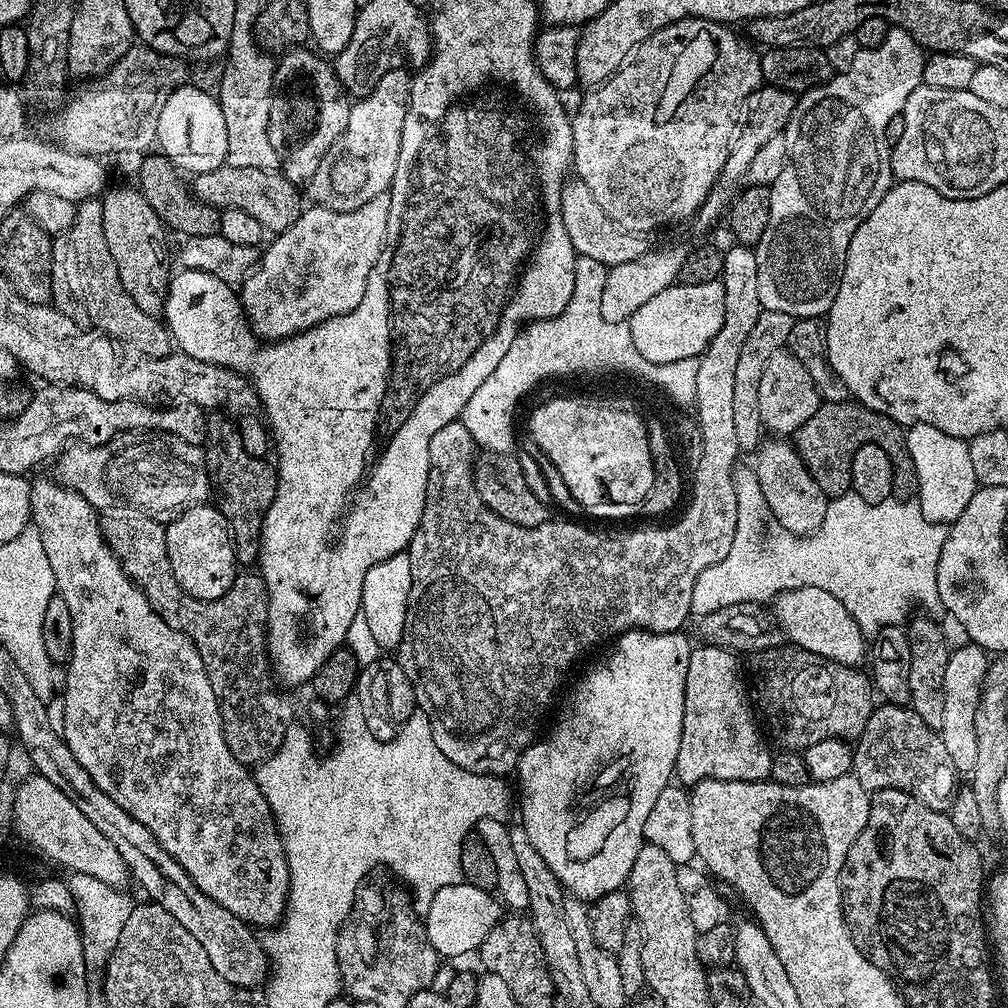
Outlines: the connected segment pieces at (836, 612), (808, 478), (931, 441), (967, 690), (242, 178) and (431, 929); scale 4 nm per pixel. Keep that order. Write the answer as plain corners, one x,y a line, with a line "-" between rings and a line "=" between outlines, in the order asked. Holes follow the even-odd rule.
802,586
781,592
774,601
774,615
785,637
789,641
793,640
802,651
809,652
812,655
809,657
819,658
821,661
833,664
845,664
851,668
863,665
863,660
865,663
865,633
861,632
858,622
854,622
850,610
846,610
846,606
842,606
842,602
838,602
838,598
834,598
834,594
830,594
830,590
822,590
818,586
=
768,438
761,443
755,453
756,481
755,487
762,490
772,519
777,520
786,530
795,536
806,536
820,531
826,518
829,497
814,482
810,470
796,450
795,443
784,438
-
772,439
772,440
768,440
=
914,424
907,429
906,446
918,470
918,503
922,514
932,524
950,526
966,510
977,490
974,465
970,463
968,441
942,434
938,426
=
971,642
949,653
945,675
945,712
942,726
938,729
946,754
954,764
957,773
970,774
978,758
978,738
975,735
974,719
978,702
981,700
982,686
988,673
989,653
=
226,162
218,170
195,173
191,180
190,191
197,200
217,210
242,210
260,222
268,234
279,234
294,226
302,211
301,189
276,170
254,170
252,166
230,166
=
470,885
466,888
446,888
442,890
434,903
424,913
424,928
427,938
439,957
456,958
470,952
479,951
486,935
502,918
501,903
492,896
484,898
482,892

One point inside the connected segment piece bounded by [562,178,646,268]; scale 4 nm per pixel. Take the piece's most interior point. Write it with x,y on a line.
593,235

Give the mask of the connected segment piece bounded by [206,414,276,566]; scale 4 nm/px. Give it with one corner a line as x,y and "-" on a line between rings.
209,415
207,422
208,475
212,478
215,495
220,495
214,500
214,504
228,523
232,544
236,547
237,565
252,566
257,563
260,555
260,535
264,529
264,519
268,508
274,502
276,469
269,461
267,464
244,449
244,440
240,437
239,430
232,425
235,423
227,415

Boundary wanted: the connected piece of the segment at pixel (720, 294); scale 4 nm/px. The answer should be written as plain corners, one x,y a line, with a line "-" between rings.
721,279
714,282
675,283
662,290
657,297
650,298
628,321
631,338
640,357
651,364
673,364
676,361
690,360
703,355
718,330
725,321
725,286

